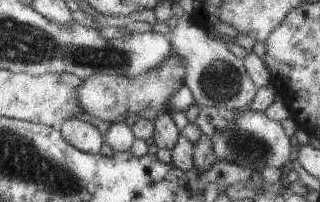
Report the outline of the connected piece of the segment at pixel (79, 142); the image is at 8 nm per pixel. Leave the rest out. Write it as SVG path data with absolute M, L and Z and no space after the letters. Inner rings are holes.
M68 119L61 125L64 140L85 153L98 154L104 144L104 136L94 124L79 119Z

